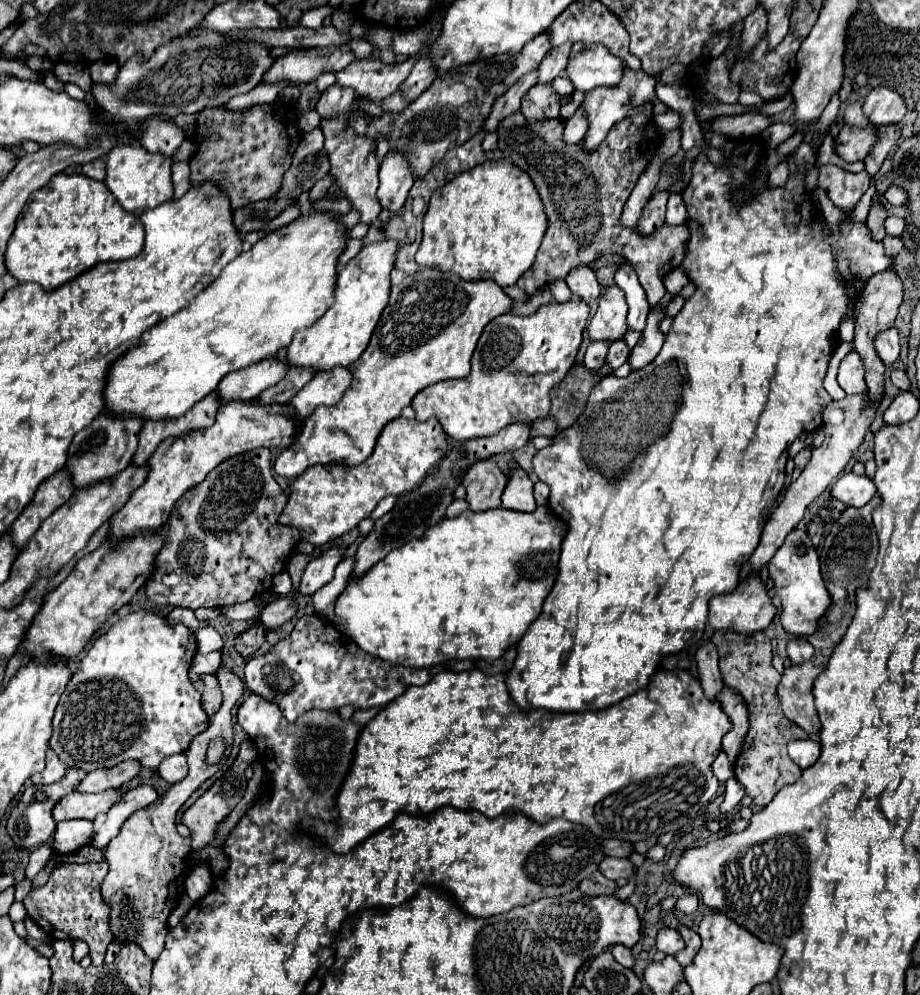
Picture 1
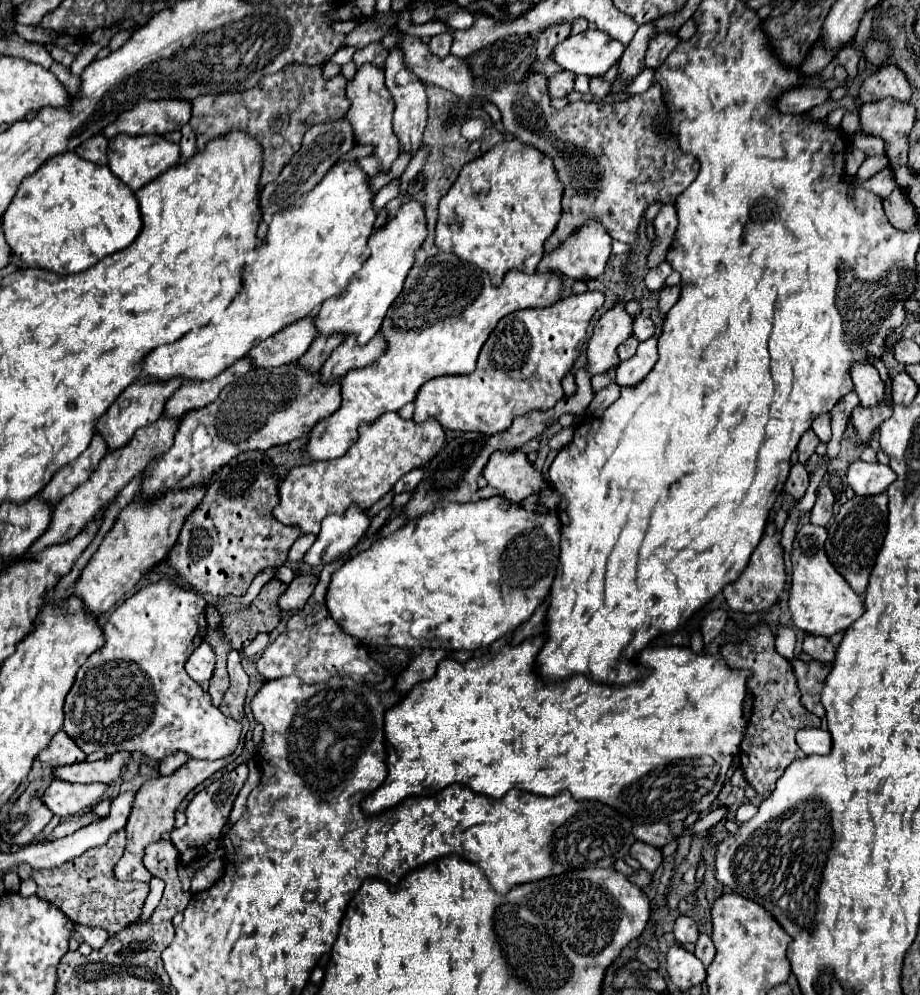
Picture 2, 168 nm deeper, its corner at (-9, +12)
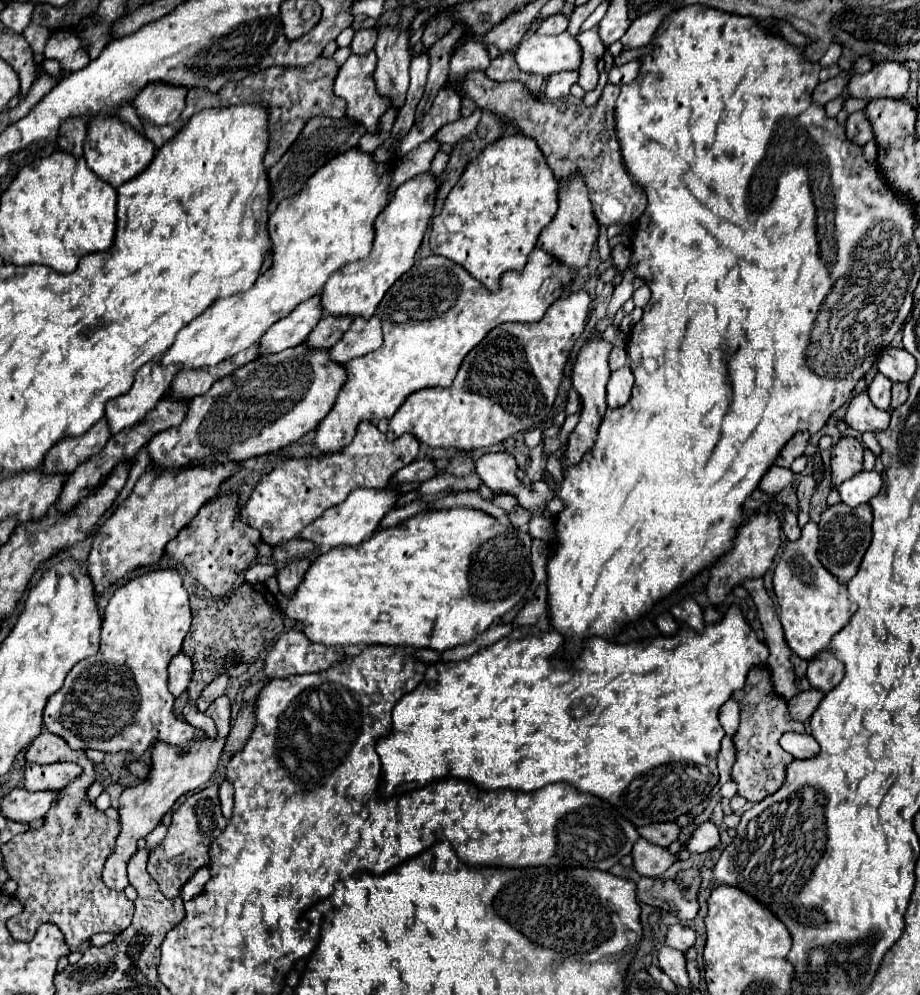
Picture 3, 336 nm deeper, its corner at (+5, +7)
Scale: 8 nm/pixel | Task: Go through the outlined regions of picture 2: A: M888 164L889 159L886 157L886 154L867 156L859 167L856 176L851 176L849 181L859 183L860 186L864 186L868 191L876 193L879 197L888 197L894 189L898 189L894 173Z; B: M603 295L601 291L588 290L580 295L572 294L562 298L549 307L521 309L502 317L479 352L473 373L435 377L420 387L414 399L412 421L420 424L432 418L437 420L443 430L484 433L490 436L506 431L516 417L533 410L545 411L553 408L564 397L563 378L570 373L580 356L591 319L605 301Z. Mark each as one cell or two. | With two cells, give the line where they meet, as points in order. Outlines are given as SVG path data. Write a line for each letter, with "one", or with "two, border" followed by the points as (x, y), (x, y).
A: two, border (887, 166), (866, 180), (859, 180), (856, 175)
B: one

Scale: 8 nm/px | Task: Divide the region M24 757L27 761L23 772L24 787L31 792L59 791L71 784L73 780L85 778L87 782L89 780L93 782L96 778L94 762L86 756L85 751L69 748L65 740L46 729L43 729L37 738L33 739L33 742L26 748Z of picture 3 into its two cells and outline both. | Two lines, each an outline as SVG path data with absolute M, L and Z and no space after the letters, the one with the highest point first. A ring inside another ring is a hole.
M43 729L26 748L24 755L27 763L48 765L53 763L73 762L82 768L82 777L89 782L96 778L94 762L86 756L85 751L69 748L65 740Z
M73 762L37 765L27 763L23 772L24 787L31 792L59 791L82 777L82 768Z

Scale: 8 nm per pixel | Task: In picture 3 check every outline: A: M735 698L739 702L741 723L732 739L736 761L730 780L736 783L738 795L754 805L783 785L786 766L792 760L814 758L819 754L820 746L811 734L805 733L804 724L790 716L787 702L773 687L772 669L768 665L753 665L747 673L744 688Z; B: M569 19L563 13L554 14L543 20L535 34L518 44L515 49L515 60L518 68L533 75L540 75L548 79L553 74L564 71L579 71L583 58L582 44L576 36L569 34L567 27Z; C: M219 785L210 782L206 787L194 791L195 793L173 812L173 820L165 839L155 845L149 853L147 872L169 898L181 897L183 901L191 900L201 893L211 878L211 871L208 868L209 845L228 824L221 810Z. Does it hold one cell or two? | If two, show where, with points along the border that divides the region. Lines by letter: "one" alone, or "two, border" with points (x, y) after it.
A: two, border (804, 733), (786, 732), (779, 739), (779, 744), (794, 758)
B: two, border (566, 31), (551, 35), (535, 33)
C: two, border (207, 866), (199, 867), (186, 880), (178, 890), (178, 896)

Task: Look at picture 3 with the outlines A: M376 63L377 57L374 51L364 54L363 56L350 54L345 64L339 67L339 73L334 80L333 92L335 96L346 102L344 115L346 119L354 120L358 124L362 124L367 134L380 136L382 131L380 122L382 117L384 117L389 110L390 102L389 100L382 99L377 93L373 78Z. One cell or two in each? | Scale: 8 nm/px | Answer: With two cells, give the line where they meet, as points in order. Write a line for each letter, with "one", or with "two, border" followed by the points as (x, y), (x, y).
A: one

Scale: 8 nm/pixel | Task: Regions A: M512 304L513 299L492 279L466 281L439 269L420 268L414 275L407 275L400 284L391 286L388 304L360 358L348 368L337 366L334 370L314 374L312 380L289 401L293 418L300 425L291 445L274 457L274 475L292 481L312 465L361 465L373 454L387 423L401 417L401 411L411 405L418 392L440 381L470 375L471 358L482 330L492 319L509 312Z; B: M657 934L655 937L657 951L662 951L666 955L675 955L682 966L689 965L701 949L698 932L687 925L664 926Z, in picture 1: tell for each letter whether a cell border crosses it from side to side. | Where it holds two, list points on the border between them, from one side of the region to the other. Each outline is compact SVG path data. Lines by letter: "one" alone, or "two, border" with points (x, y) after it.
A: two, border (348, 368), (351, 380), (341, 399), (331, 406), (318, 406), (299, 423)
B: two, border (674, 927), (684, 944), (674, 954)

